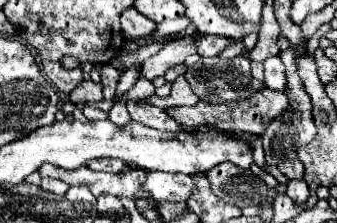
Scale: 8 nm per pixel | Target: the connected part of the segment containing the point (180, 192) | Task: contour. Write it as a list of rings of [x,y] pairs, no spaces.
[[[147,170],[147,178],[141,186],[143,192],[147,192],[155,202],[169,200],[169,202],[187,202],[189,194],[193,192],[195,184],[187,174],[169,174],[169,172],[157,172]]]

